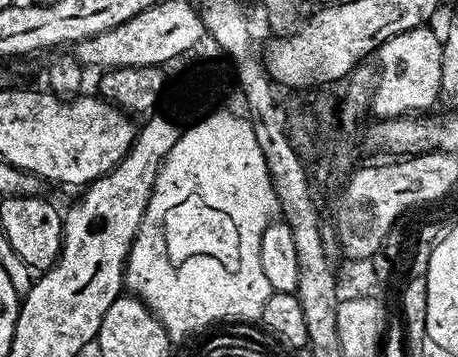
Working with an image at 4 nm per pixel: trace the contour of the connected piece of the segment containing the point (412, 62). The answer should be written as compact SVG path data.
M428 25L415 28L411 32L403 32L391 36L376 51L376 69L379 77L376 79L376 89L373 91L371 103L372 113L381 120L397 117L393 110L400 110L403 116L410 112L425 112L428 106L437 106L441 92L441 47L442 39Z

